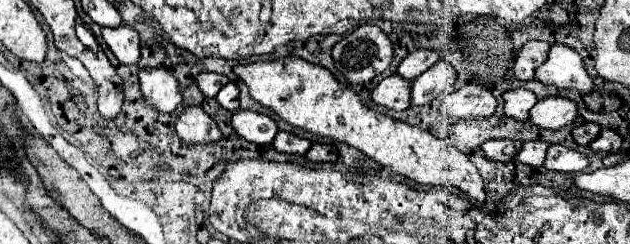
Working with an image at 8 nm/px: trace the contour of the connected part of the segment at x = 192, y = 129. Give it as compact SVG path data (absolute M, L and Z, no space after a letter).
M191 105L181 111L179 119L175 121L177 135L181 137L183 143L187 145L207 145L207 143L217 143L223 135L215 121L205 115L203 107Z

